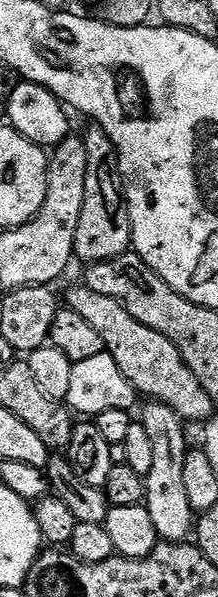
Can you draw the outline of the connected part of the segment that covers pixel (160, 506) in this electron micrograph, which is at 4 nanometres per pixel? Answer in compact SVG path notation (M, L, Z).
M157 403L147 404L147 409L140 417L144 431L148 431L148 439L152 439L152 471L146 476L145 507L148 515L152 515L152 524L156 526L162 541L182 543L191 536L196 525L196 514L192 503L188 503L188 490L184 488L184 465L188 452L186 445L186 429L183 419L172 411L172 407Z

